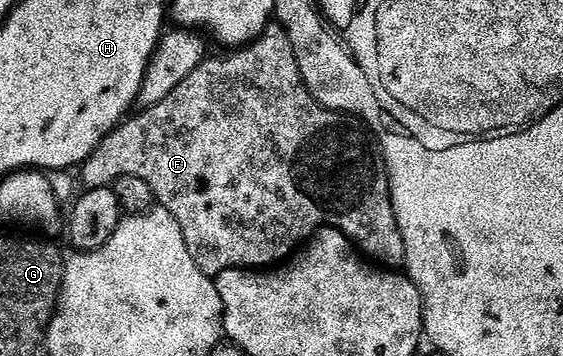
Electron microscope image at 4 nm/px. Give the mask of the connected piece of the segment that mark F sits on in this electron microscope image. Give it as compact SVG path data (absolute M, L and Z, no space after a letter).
M270 25L253 43L229 50L224 53L221 59L212 58L205 58L204 63L198 65L198 69L194 69L194 73L190 73L190 77L186 77L186 81L182 81L182 85L178 85L178 89L174 89L174 93L170 93L165 99L158 101L158 105L143 108L139 112L141 115L133 114L131 117L125 118L119 127L115 127L96 146L94 153L78 171L79 182L80 179L84 182L83 190L111 187L122 175L138 177L141 181L146 181L146 185L150 185L150 189L154 193L156 203L166 208L174 217L174 221L178 221L178 225L182 229L182 237L186 237L186 249L190 249L190 257L194 257L194 265L198 265L198 269L202 269L202 273L213 277L235 267L245 269L275 268L277 265L283 264L297 248L307 244L308 240L321 227L338 229L369 260L388 269L403 268L406 245L402 241L402 233L398 229L398 221L392 204L392 190L388 188L388 168L384 166L384 157L377 140L373 138L361 120L338 111L329 111L327 107L320 106L320 102L308 92L302 81L302 73L298 69L298 57L294 57L294 45L290 45L290 37L284 32L284 28L279 25Z

